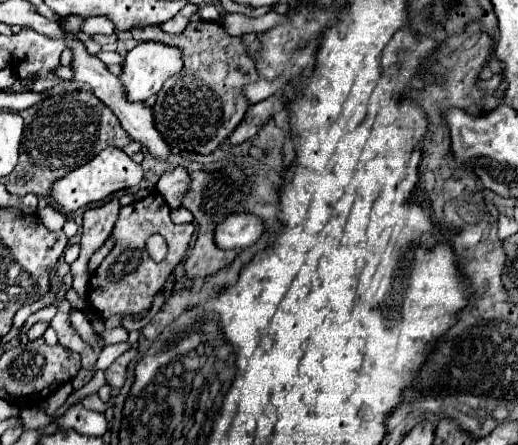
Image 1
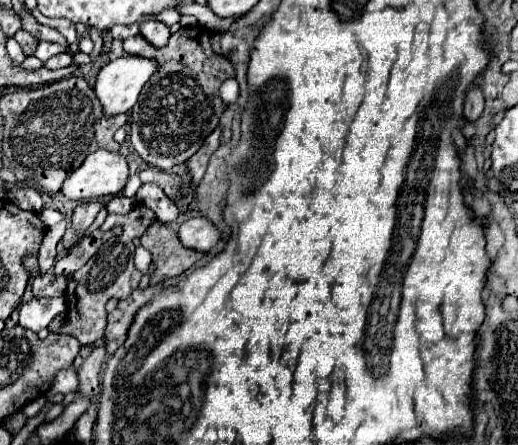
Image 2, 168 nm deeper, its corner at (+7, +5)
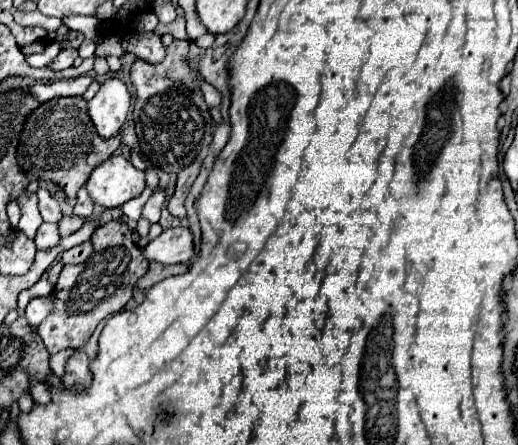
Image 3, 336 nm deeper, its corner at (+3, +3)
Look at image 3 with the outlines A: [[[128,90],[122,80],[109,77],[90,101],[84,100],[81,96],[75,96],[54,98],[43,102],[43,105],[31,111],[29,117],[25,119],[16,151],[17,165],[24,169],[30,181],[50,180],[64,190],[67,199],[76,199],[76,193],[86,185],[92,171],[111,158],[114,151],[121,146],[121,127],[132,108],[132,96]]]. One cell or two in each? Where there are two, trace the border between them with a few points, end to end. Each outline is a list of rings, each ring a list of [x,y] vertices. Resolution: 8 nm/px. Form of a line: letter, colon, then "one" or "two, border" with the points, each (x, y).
A: two, border (87, 101), (87, 115), (95, 131), (102, 138), (107, 138), (119, 132)

